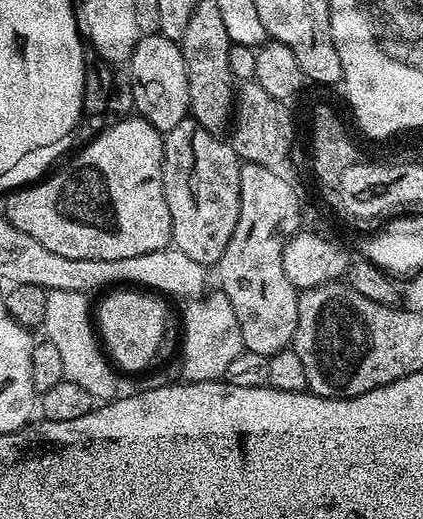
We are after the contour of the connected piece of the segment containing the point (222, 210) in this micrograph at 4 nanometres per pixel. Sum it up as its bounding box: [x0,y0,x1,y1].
[163,119,241,267]

